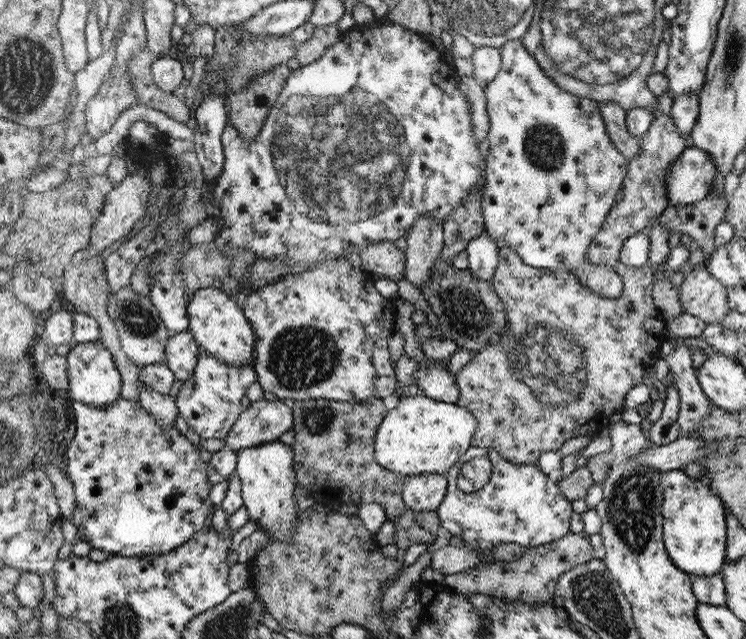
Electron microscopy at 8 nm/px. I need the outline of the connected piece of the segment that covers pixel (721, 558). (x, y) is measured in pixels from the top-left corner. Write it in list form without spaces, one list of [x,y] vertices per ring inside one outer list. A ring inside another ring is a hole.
[[[681,469],[666,471],[660,477],[664,490],[663,542],[672,552],[672,560],[693,575],[715,575],[723,568],[727,558],[727,510],[724,500],[710,485],[696,477],[688,476]]]

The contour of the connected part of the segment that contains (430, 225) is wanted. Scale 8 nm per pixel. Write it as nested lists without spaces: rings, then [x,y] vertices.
[[[420,215],[407,231],[405,278],[420,290],[430,278],[431,268],[441,258],[443,224],[430,215]]]

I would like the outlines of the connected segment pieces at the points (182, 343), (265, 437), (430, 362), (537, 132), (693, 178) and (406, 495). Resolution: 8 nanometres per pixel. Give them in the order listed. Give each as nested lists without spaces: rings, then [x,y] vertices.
[[[191,331],[173,333],[168,342],[166,363],[176,373],[177,378],[185,382],[196,374],[196,366],[203,351]]]
[[[281,399],[252,401],[228,432],[227,446],[234,451],[277,441],[295,424],[292,404]]]
[[[425,357],[424,361],[426,365],[418,363],[414,374],[416,386],[422,390],[421,394],[434,400],[456,403],[459,399],[459,385],[456,384],[456,376],[448,369],[448,362]]]
[[[512,40],[504,43],[501,49],[501,69],[493,78],[484,85],[484,95],[487,96],[487,111],[488,111],[488,138],[486,144],[488,145],[487,162],[485,164],[485,198],[482,205],[483,218],[485,221],[485,230],[487,234],[494,238],[502,238],[506,242],[506,248],[514,250],[519,253],[519,256],[533,267],[548,269],[550,271],[556,269],[570,269],[576,273],[576,277],[580,283],[588,287],[591,292],[603,296],[603,298],[620,297],[623,292],[623,280],[609,267],[593,267],[588,262],[588,247],[591,246],[592,240],[599,235],[599,231],[607,221],[607,216],[610,214],[614,202],[616,202],[616,194],[622,188],[622,182],[626,182],[626,174],[630,171],[630,162],[623,153],[616,148],[615,143],[608,135],[607,125],[604,124],[604,118],[600,114],[598,102],[588,97],[579,98],[565,90],[562,90],[554,83],[545,73],[542,68],[538,66],[534,57],[524,49],[521,40]]]
[[[689,146],[673,162],[666,178],[670,206],[687,206],[702,201],[719,174],[719,168],[708,152]]]
[[[441,474],[407,477],[403,486],[403,500],[407,509],[437,511],[447,494],[448,479]]]

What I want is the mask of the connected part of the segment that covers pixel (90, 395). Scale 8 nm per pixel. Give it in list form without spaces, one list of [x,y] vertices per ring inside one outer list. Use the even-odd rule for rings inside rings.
[[[102,340],[88,343],[77,343],[68,355],[70,364],[70,380],[72,388],[69,391],[72,402],[80,400],[84,404],[106,408],[116,404],[123,396],[124,378],[120,366],[116,362],[112,350]]]

